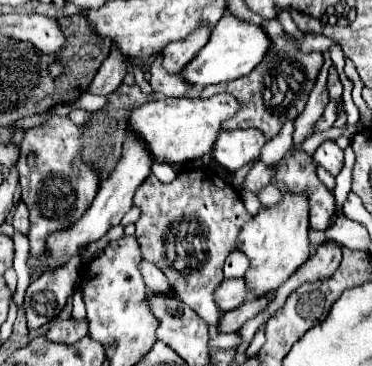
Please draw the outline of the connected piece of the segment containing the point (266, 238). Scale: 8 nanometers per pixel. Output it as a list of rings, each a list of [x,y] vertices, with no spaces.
[[[283,191],[281,201],[277,205],[263,205],[263,209],[241,229],[237,249],[241,249],[251,259],[251,265],[245,273],[245,281],[249,285],[247,297],[269,295],[279,285],[283,285],[289,275],[309,259],[309,247],[309,197],[307,193]]]

